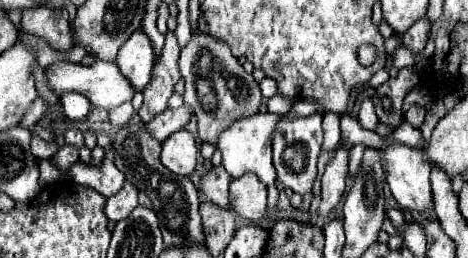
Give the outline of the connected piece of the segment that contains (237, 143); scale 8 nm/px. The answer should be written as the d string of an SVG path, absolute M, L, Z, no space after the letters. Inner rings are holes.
M255 114L249 116L247 120L237 120L235 124L231 124L231 128L227 128L221 138L217 148L223 154L223 166L225 170L237 178L241 174L253 172L257 174L257 178L263 184L275 184L275 168L271 162L271 132L275 126L275 116L273 114Z

